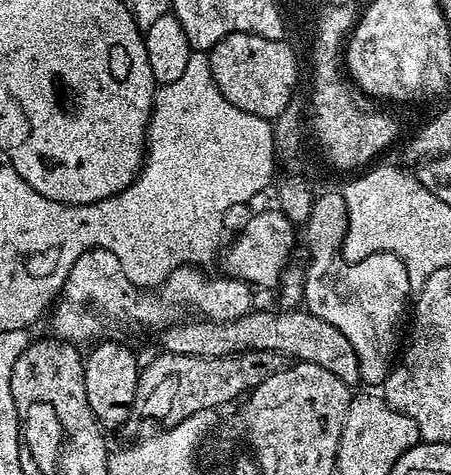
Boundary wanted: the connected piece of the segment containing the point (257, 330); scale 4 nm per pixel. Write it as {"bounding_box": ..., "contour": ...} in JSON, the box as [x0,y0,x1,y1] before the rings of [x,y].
{"bounding_box":[159,309,360,387],"contour":[[[254,309],[234,321],[225,323],[214,323],[211,321],[196,321],[200,323],[177,322],[168,325],[159,332],[160,343],[165,352],[170,355],[185,355],[186,357],[202,357],[203,359],[224,359],[228,355],[238,355],[248,350],[272,350],[297,362],[319,365],[322,369],[329,370],[334,376],[342,380],[349,387],[358,385],[360,381],[359,363],[352,344],[345,335],[336,327],[326,323],[322,319],[312,315],[305,309],[281,310],[274,313],[272,311],[259,311]]]}

